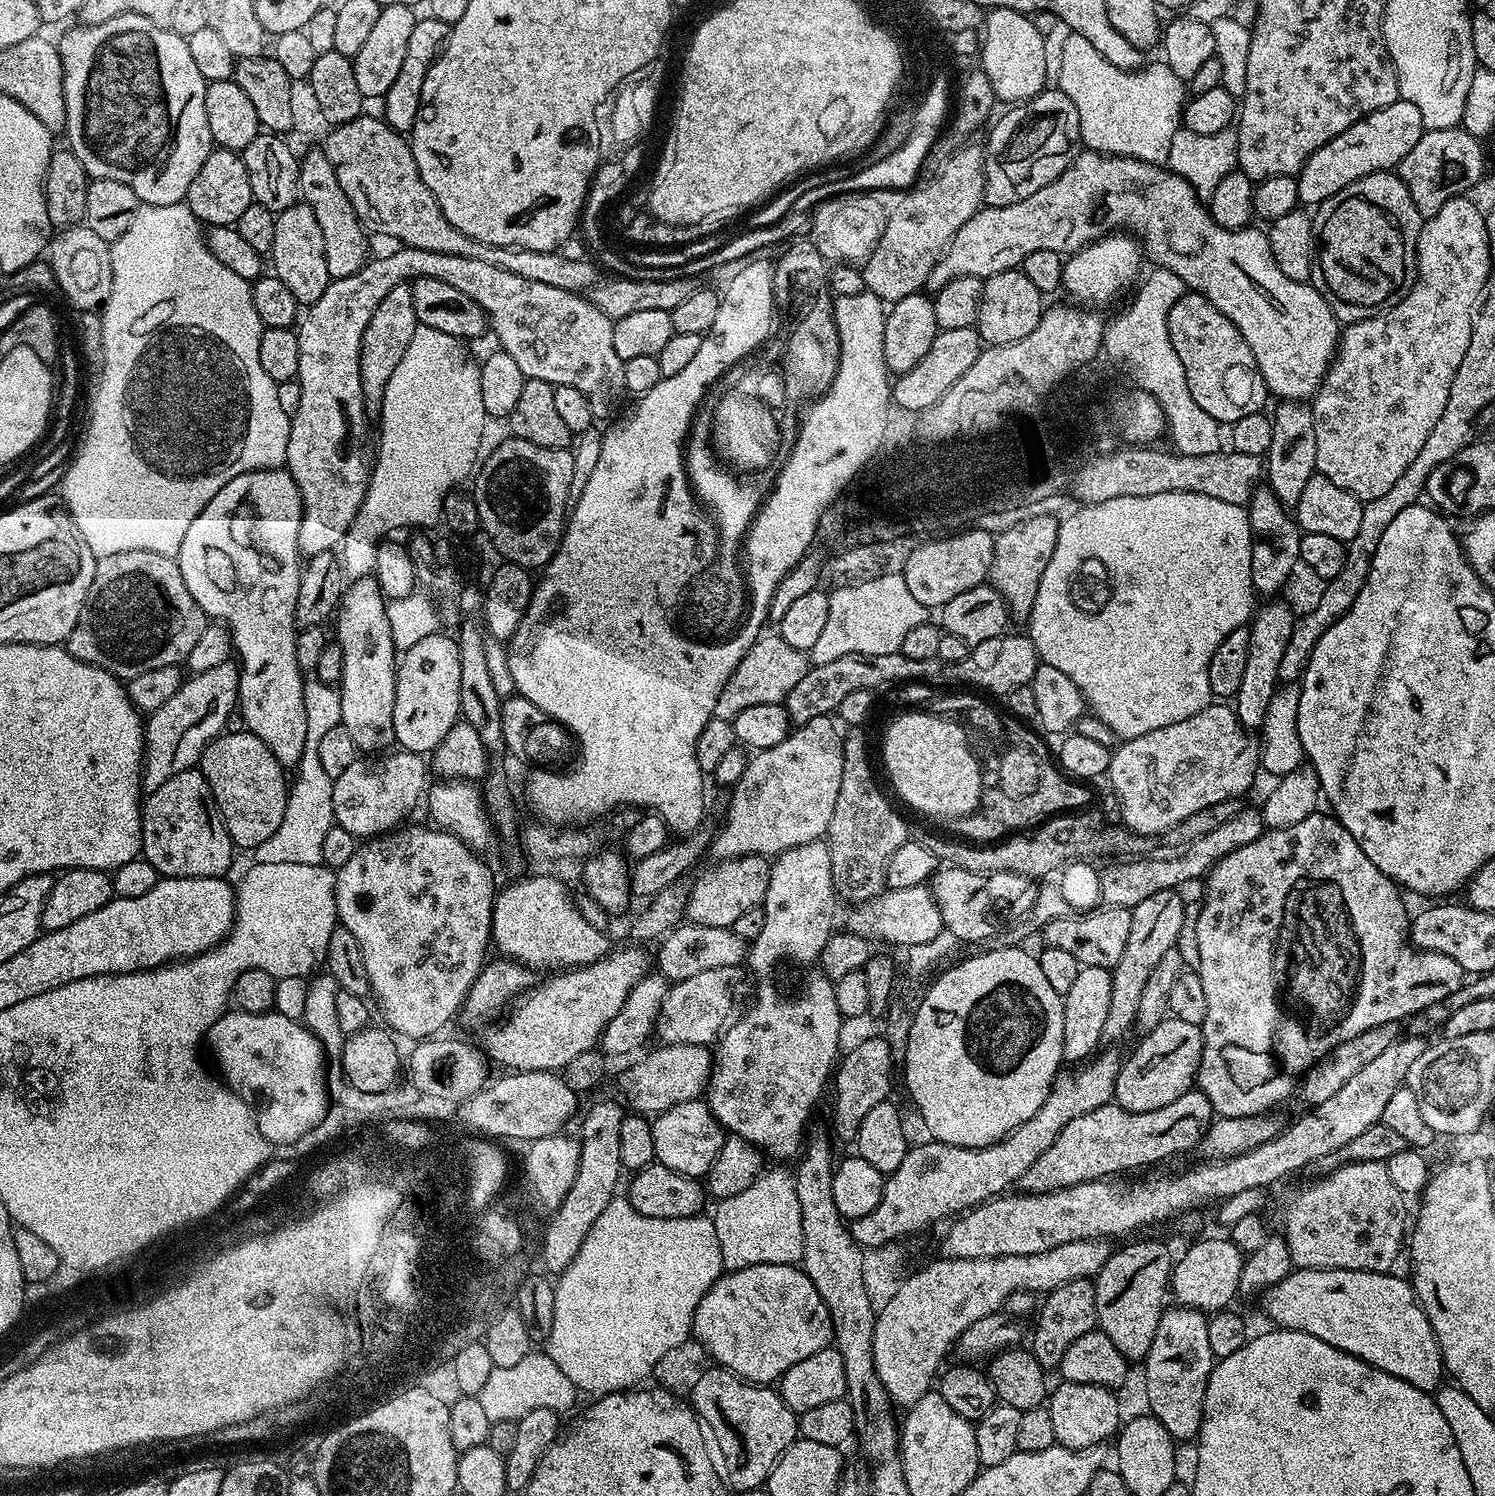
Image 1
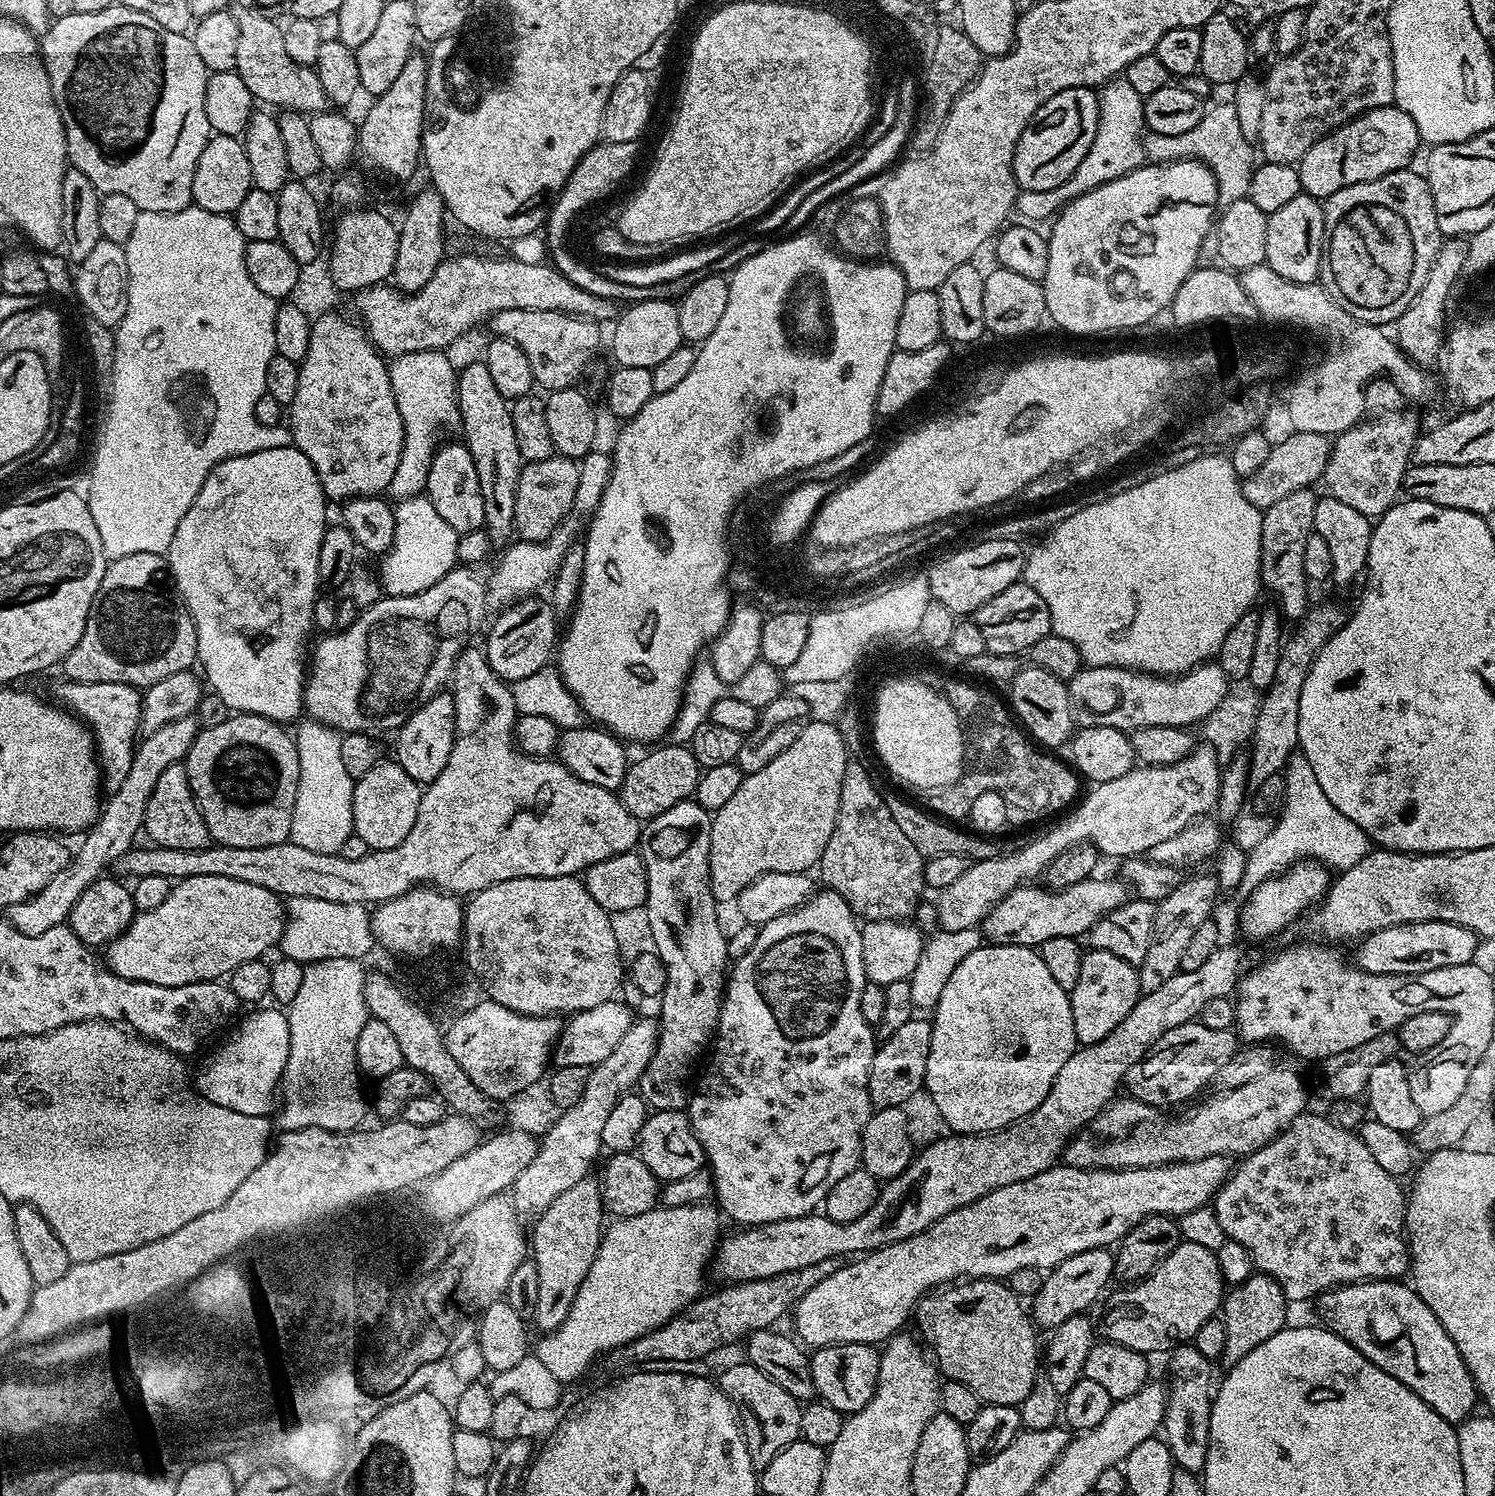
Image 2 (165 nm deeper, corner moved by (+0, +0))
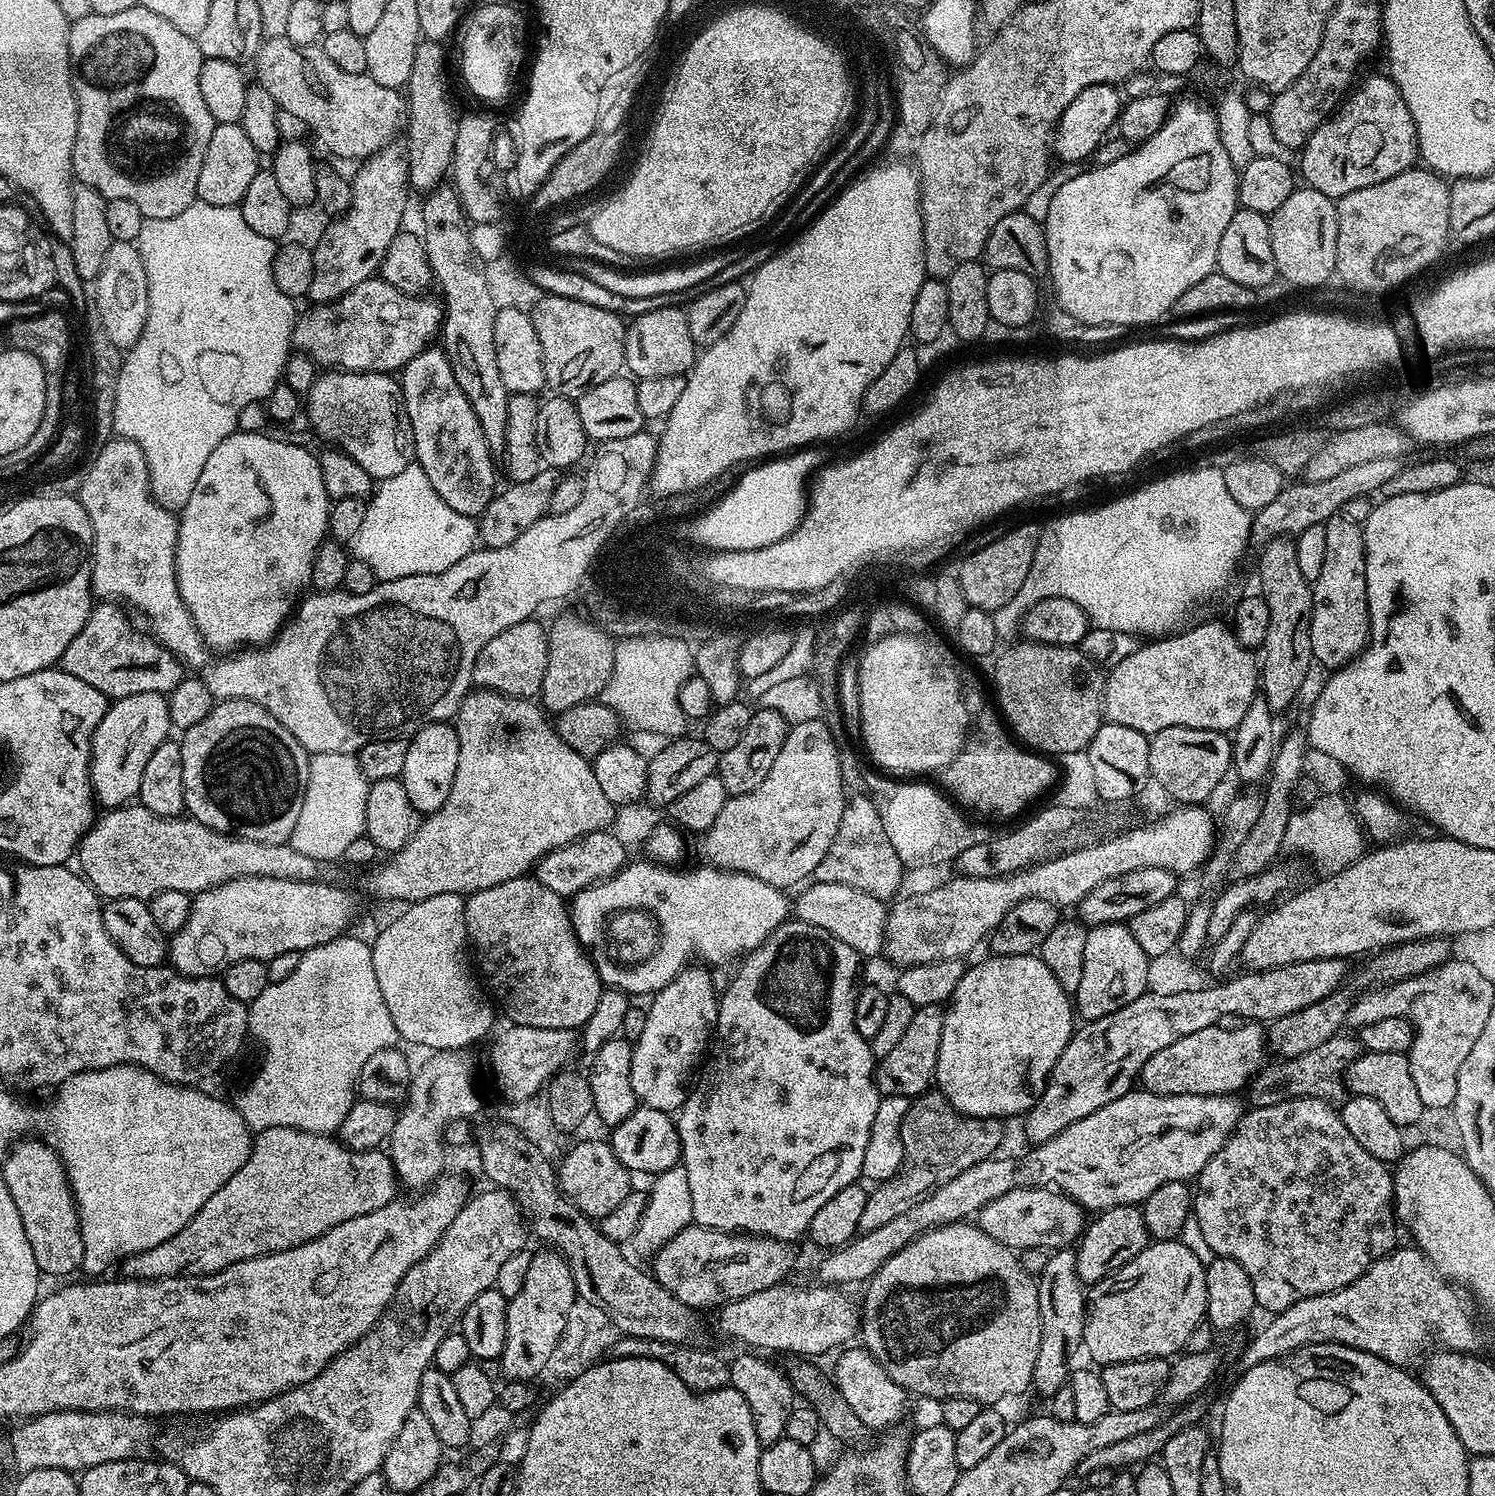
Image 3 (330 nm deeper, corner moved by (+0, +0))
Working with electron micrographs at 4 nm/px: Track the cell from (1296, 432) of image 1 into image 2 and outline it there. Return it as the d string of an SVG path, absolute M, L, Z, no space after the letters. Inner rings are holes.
M1299 488L1286 498L1266 508L1262 520L1262 546L1260 547L1260 577L1263 587L1276 596L1281 613L1288 619L1300 619L1307 612L1308 579L1302 567L1306 539L1313 535L1314 506L1317 493L1310 488Z

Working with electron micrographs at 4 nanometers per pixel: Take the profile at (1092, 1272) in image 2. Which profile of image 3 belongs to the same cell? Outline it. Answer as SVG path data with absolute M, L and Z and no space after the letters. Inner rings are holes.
M1119 1204L1103 1209L1096 1221L1085 1227L1075 1245L1076 1269L1080 1283L1085 1286L1096 1284L1118 1269L1130 1258L1134 1258L1147 1244L1150 1237L1144 1225L1143 1211L1135 1204ZM1080 1244L1080 1245L1079 1245Z

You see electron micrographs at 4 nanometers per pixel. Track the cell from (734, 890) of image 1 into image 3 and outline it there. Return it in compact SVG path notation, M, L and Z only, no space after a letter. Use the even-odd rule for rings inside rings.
M812 882L801 887L796 894L796 900L794 896L795 919L806 922L810 926L818 926L826 930L826 934L834 934L834 938L842 938L842 942L846 942L846 946L853 948L862 958L881 955L884 952L884 931L888 921L888 908L885 901L879 900L874 894L866 894L854 886L846 886L838 882Z

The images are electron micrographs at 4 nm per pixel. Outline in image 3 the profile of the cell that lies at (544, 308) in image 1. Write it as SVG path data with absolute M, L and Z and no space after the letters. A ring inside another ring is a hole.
M325 371L317 375L313 388L306 395L306 414L307 410L313 430L322 439L329 440L329 445L335 446L354 462L358 462L366 470L366 474L372 476L373 481L394 478L394 474L402 474L402 470L413 463L416 454L414 434L403 402L401 381L395 375L386 372Z

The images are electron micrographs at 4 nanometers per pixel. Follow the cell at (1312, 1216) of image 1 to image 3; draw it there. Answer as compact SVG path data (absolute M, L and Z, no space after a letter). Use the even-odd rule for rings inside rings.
M1297 1096L1295 1100L1283 1100L1274 1106L1262 1106L1261 1108L1252 1108L1245 1111L1241 1115L1240 1120L1236 1124L1236 1129L1232 1131L1232 1135L1228 1137L1228 1141L1218 1150L1218 1154L1214 1154L1214 1158L1210 1158L1210 1162L1206 1162L1206 1166L1201 1170L1199 1176L1194 1180L1194 1215L1202 1228L1202 1235L1206 1238L1206 1245L1216 1256L1225 1256L1226 1258L1234 1258L1234 1262L1238 1262L1238 1266L1242 1266L1242 1270L1246 1270L1246 1274L1250 1274L1250 1282L1254 1286L1254 1298L1257 1305L1261 1309L1265 1308L1268 1314L1275 1314L1286 1310L1286 1306L1294 1306L1294 1302L1302 1302L1302 1298L1314 1298L1318 1294L1326 1294L1338 1290L1342 1286L1346 1286L1350 1282L1357 1280L1362 1273L1370 1267L1374 1261L1381 1260L1387 1252L1397 1247L1396 1228L1397 1221L1394 1219L1394 1201L1392 1198L1392 1172L1389 1165L1383 1160L1374 1158L1374 1154L1369 1154L1367 1150L1362 1150L1362 1146L1358 1146L1358 1141L1350 1134L1350 1130L1346 1130L1346 1126L1342 1122L1339 1111L1329 1101L1319 1100L1318 1098L1310 1098L1309 1096Z

